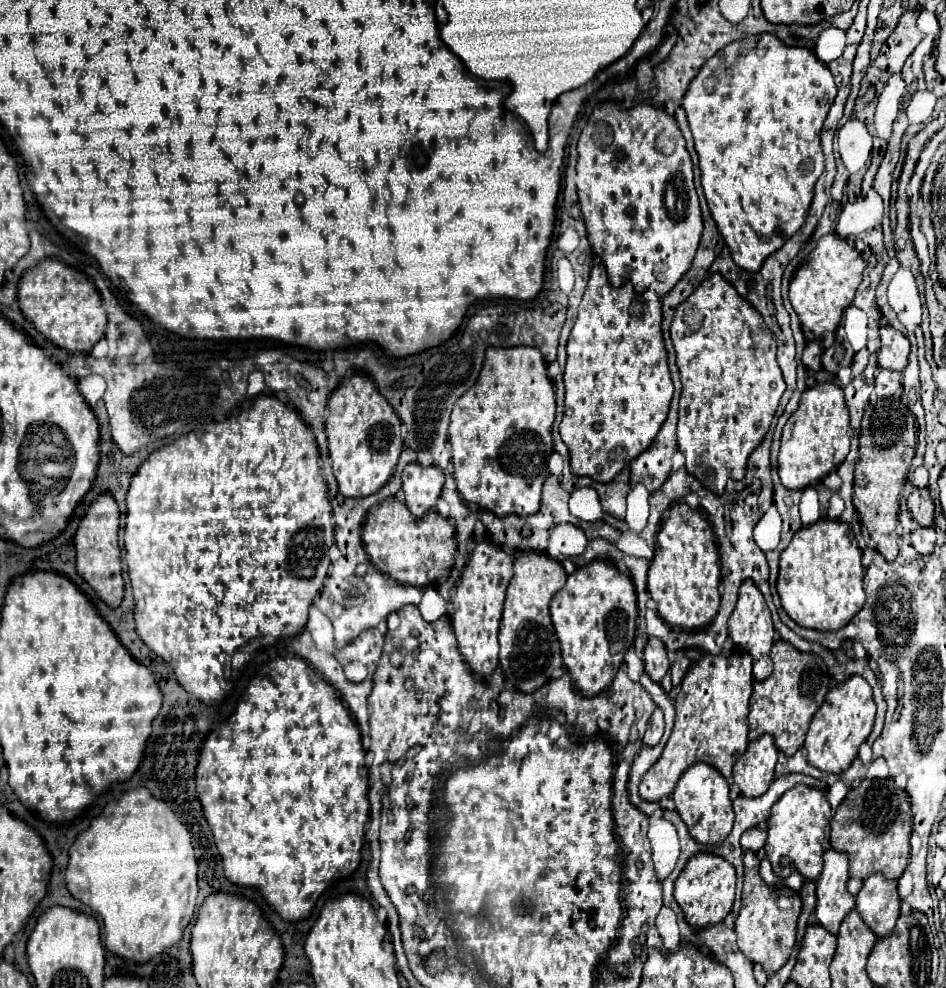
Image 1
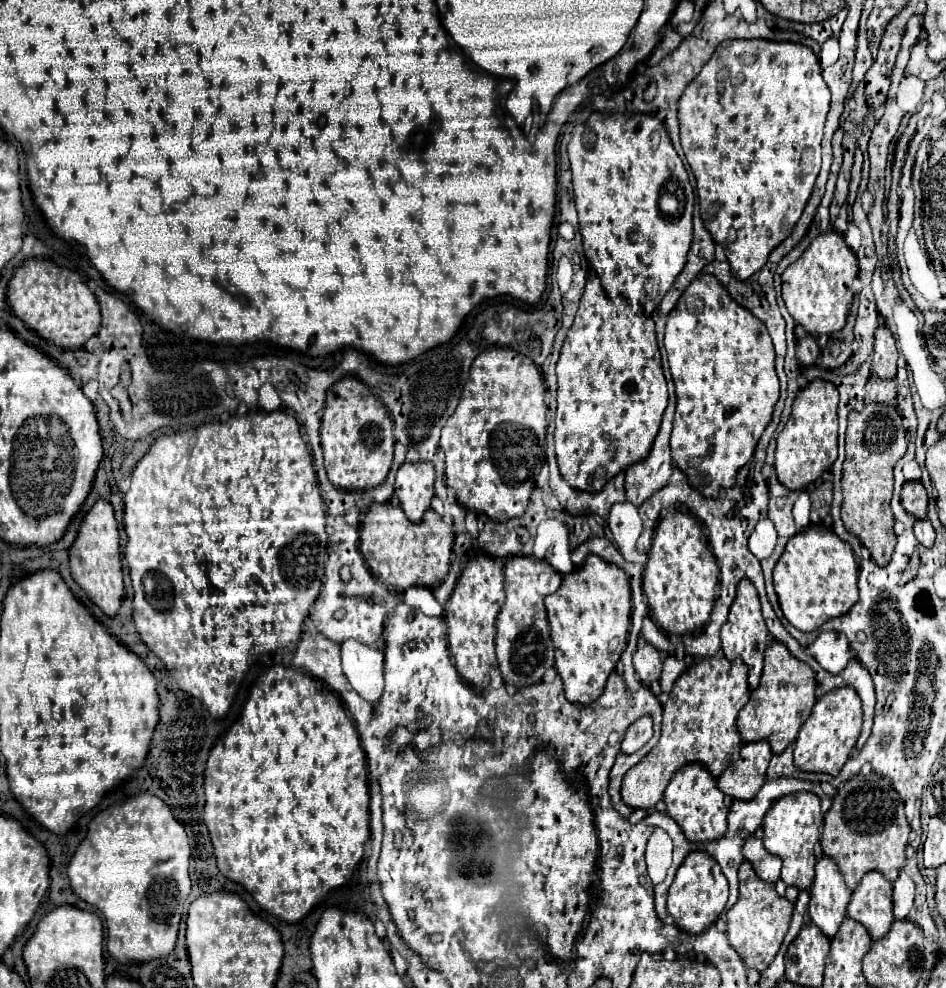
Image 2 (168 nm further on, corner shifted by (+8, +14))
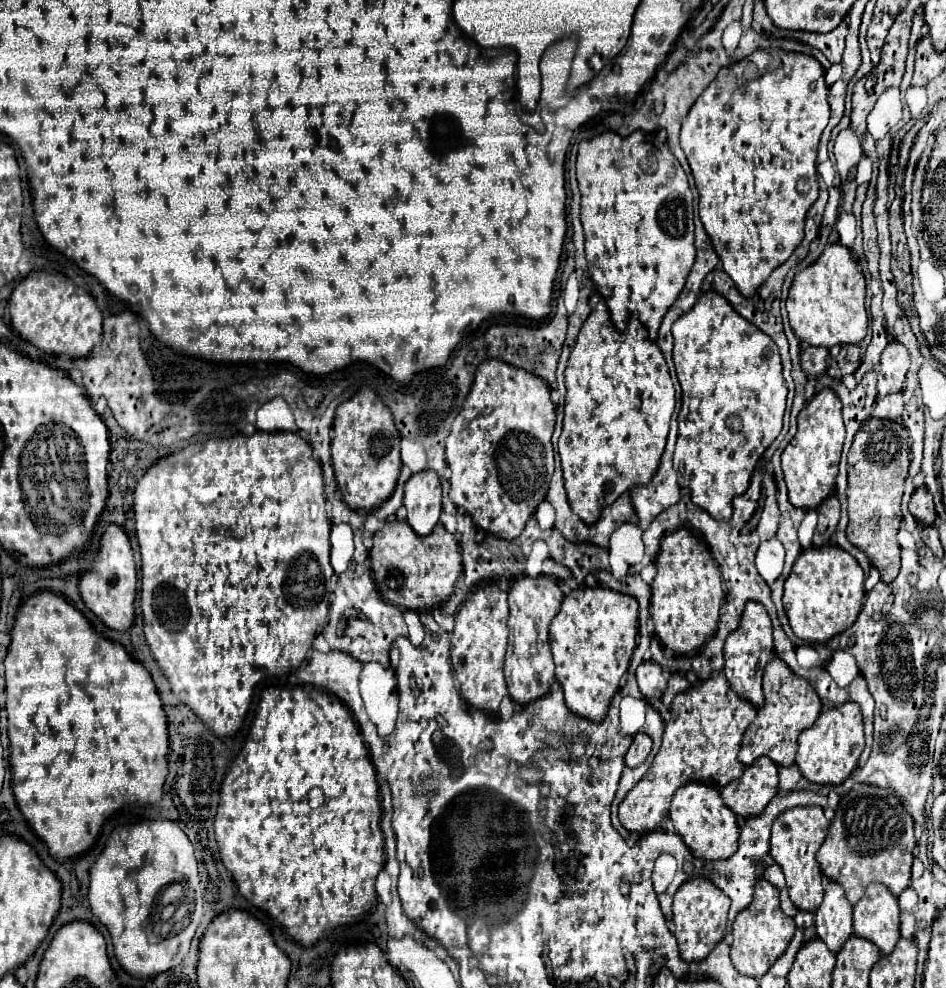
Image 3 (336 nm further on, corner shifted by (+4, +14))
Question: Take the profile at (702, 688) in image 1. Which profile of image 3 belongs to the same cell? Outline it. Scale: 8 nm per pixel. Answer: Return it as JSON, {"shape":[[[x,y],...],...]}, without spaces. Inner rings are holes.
{"shape":[[[714,672],[708,680],[676,694],[670,720],[666,722],[662,746],[654,758],[652,768],[644,778],[626,794],[620,804],[620,824],[638,834],[658,830],[668,816],[670,800],[674,792],[690,782],[702,782],[706,786],[722,788],[728,782],[740,778],[744,766],[736,760],[742,734],[756,718],[756,708],[748,700],[742,700],[724,678],[722,672]]]}

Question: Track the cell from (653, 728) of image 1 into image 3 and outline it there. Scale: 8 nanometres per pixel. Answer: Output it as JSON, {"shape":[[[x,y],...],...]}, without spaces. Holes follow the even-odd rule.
{"shape":[[[638,734],[638,736],[634,738],[628,754],[626,754],[626,766],[628,766],[628,768],[640,766],[640,764],[646,760],[646,756],[648,756],[650,746],[652,746],[652,740],[650,740],[646,734]]]}

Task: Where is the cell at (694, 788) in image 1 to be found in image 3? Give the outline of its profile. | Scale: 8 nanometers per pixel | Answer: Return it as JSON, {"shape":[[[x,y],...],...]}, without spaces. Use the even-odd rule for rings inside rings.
{"shape":[[[700,782],[682,786],[672,798],[670,820],[676,828],[676,832],[680,834],[680,838],[684,840],[684,844],[690,848],[690,852],[696,858],[726,860],[738,850],[740,832],[738,832],[736,816],[732,814],[732,810],[728,810],[728,806],[722,802],[718,790],[712,786],[706,786]]]}

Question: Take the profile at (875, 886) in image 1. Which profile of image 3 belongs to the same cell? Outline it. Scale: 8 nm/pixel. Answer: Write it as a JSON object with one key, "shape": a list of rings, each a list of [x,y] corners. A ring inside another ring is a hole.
{"shape":[[[880,884],[868,886],[864,898],[854,906],[854,934],[874,942],[888,956],[900,940],[898,898]]]}

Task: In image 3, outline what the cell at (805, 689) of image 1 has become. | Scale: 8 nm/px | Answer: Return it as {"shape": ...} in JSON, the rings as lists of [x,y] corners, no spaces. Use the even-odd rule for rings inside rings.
{"shape":[[[776,656],[766,666],[762,690],[766,698],[764,706],[758,710],[752,726],[748,726],[748,730],[744,732],[738,760],[744,766],[752,766],[756,758],[768,756],[776,766],[792,766],[800,732],[810,728],[822,712],[820,698],[816,698],[816,692],[812,690],[812,686],[808,686],[808,682],[796,678]]]}

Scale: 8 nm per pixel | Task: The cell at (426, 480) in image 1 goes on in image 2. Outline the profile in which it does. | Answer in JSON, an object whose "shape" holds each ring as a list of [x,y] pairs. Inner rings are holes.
{"shape":[[[404,462],[396,474],[394,488],[406,516],[412,522],[420,522],[420,516],[430,508],[434,496],[434,464]]]}

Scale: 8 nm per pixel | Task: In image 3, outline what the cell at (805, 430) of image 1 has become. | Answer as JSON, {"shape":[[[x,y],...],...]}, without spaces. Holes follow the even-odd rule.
{"shape":[[[832,390],[816,394],[798,414],[798,432],[782,454],[784,480],[788,486],[788,500],[792,506],[802,510],[816,510],[834,490],[838,476],[840,452],[844,446],[844,422],[840,400]]]}

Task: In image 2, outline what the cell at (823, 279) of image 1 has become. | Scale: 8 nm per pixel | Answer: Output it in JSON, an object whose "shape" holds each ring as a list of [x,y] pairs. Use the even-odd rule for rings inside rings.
{"shape":[[[826,230],[818,234],[804,254],[790,264],[782,274],[782,298],[790,316],[810,334],[838,332],[854,298],[854,280],[858,276],[858,260],[852,248],[844,242],[844,236]]]}

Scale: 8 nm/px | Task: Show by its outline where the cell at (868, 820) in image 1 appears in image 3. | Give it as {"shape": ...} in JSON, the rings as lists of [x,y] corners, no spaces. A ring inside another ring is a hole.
{"shape":[[[862,786],[862,790],[850,790],[846,796],[842,796],[828,830],[828,838],[824,840],[816,860],[822,874],[840,884],[848,902],[856,904],[872,882],[880,882],[894,896],[900,896],[910,886],[914,846],[916,840],[912,816],[892,794],[892,790]]]}

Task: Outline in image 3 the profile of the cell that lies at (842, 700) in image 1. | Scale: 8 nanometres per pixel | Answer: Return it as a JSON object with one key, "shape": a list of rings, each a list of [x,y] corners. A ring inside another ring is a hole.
{"shape":[[[846,702],[836,710],[826,710],[818,716],[816,724],[804,730],[798,738],[796,764],[800,774],[816,784],[842,784],[858,766],[858,758],[864,750],[864,726],[858,706]]]}

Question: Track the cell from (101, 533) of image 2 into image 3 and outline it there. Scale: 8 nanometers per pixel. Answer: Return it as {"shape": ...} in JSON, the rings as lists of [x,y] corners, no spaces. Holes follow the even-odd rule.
{"shape":[[[108,526],[106,534],[100,540],[100,552],[94,562],[94,568],[80,576],[80,594],[88,610],[92,610],[108,628],[126,632],[134,624],[134,600],[136,600],[136,562],[130,548],[128,536],[120,526]]]}

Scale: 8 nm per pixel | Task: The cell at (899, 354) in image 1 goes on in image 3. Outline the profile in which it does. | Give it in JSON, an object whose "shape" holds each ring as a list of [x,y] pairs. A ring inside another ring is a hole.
{"shape":[[[900,342],[888,344],[878,366],[878,396],[900,392],[904,388],[908,368],[910,368],[908,348],[902,346]]]}

